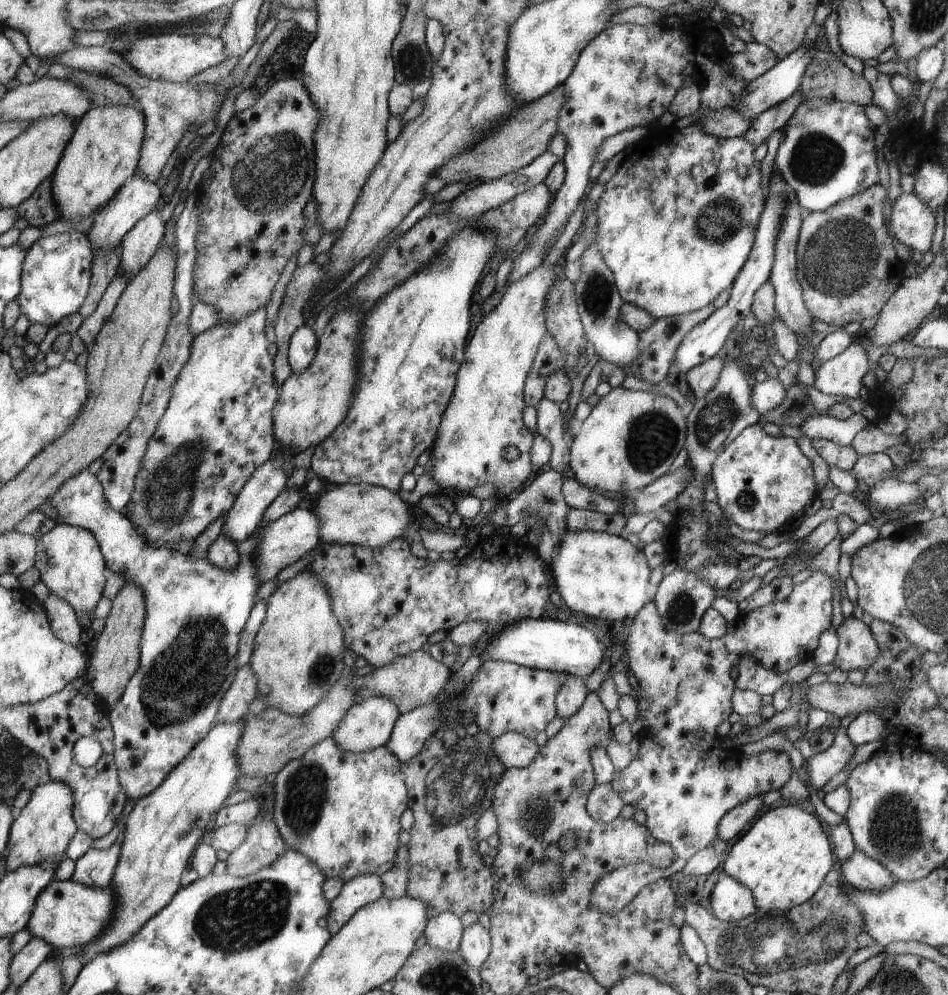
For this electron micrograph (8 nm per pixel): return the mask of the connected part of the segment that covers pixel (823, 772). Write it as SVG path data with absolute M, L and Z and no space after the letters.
M832 728L832 731L835 734L834 742L825 751L814 753L805 760L808 779L820 793L824 784L850 764L857 747L848 738L845 728Z

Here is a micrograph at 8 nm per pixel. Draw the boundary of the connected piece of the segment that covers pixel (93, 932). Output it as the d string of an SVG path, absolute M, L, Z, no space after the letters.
M53 880L36 901L26 930L30 931L32 938L41 938L54 948L82 947L94 942L102 935L102 930L108 928L118 903L111 884L108 888L94 888L76 884L72 880Z

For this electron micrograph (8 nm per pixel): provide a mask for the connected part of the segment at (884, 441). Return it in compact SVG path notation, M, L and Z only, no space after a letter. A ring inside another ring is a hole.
M869 424L854 436L851 444L859 456L883 452L888 447L906 443L907 434L888 435L877 425Z

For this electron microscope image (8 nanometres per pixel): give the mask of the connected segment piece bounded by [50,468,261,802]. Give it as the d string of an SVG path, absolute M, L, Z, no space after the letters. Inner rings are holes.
M87 468L66 480L50 500L58 512L60 523L86 529L97 537L110 573L122 574L126 584L136 584L144 592L146 618L141 635L140 664L121 699L109 710L113 726L113 757L117 763L120 786L128 800L138 802L165 782L166 776L206 738L217 722L221 700L236 678L241 635L244 634L245 624L255 606L256 592L261 586L254 564L258 542L250 537L237 544L240 562L232 570L218 568L210 564L208 559L190 558L173 547L153 548L137 532L129 517L110 506L104 490L101 480Z

